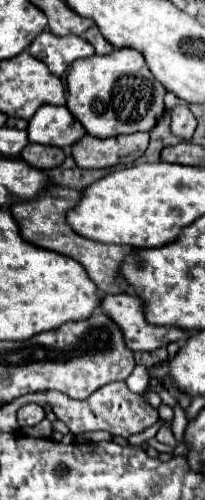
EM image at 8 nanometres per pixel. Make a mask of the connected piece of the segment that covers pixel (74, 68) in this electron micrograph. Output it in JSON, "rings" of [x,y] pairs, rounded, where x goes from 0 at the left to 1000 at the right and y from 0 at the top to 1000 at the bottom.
{"rings":[[[556,98],[527,110],[361,122],[322,146],[322,178],[322,214],[410,258],[478,278],[722,262],[683,254],[751,254],[800,230],[810,178],[761,162],[693,106],[663,98]]]}

